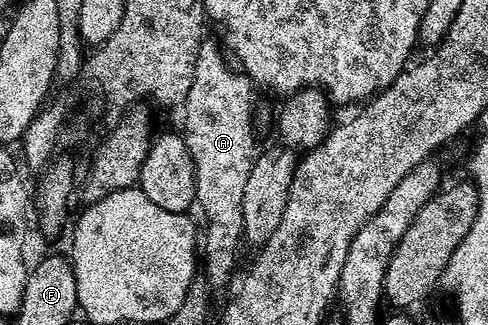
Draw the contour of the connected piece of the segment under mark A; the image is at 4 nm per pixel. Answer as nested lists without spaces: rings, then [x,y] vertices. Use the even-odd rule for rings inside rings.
[[[212,41],[202,43],[199,57],[195,61],[195,81],[191,81],[191,93],[187,93],[183,104],[183,138],[193,158],[197,186],[196,206],[201,207],[206,219],[205,227],[203,223],[203,277],[208,281],[209,290],[213,293],[223,290],[233,279],[233,270],[237,267],[237,250],[243,247],[243,188],[247,186],[253,160],[259,155],[257,139],[253,136],[254,84],[247,75],[236,70],[233,72],[229,68],[230,60],[226,52],[218,47]]]

